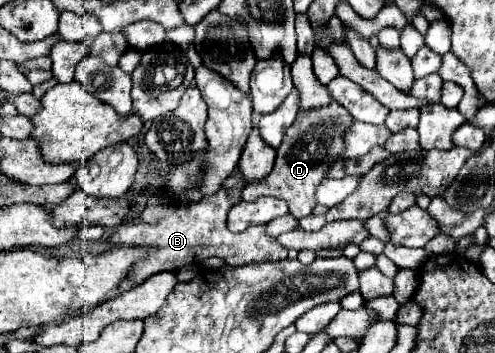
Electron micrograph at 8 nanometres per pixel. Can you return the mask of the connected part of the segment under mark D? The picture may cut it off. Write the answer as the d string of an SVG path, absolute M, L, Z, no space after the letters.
M327 106L321 110L321 114L309 114L309 118L297 118L293 126L287 130L275 158L275 166L265 178L265 182L257 182L257 186L245 186L243 188L243 200L255 202L261 196L275 196L287 202L289 212L295 218L303 218L313 214L315 202L315 188L323 182L325 172L329 166L337 160L337 150L341 150L341 134L345 134L345 126L353 122L349 118L349 112L343 106Z

